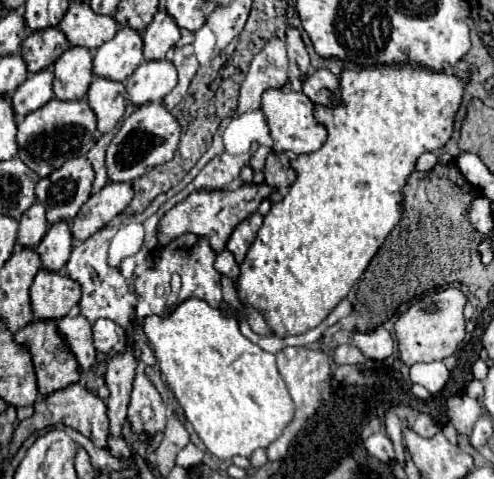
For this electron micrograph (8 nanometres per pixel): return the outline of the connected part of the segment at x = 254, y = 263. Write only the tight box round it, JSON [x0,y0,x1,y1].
[238,66,464,338]

